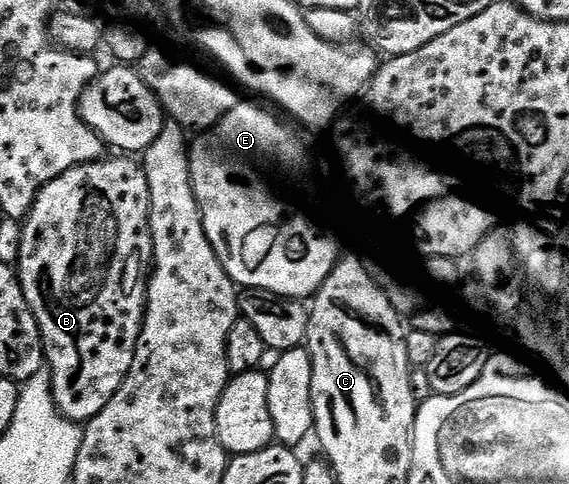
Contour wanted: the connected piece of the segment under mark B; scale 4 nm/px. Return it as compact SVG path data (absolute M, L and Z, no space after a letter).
M134 160L102 161L96 163L81 163L75 168L62 173L53 183L49 183L37 195L33 207L22 222L22 233L19 239L19 260L17 276L19 286L23 289L23 304L26 312L31 312L35 325L39 328L39 337L43 340L45 365L51 368L49 380L51 383L51 399L62 420L67 423L80 421L86 423L94 419L102 411L105 403L117 395L129 367L133 367L133 355L137 347L139 329L143 326L143 306L145 304L145 234L147 231L147 189L144 187L143 174L140 166Z

